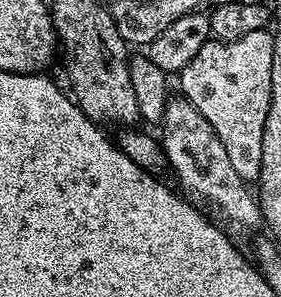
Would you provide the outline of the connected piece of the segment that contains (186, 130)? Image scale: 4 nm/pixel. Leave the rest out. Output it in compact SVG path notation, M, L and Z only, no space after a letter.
M171 97L166 102L160 130L160 142L162 150L166 152L169 170L174 170L175 177L182 182L181 190L199 208L205 209L215 220L223 224L231 223L234 227L254 227L263 222L262 208L257 198L251 192L250 195L246 192L247 184L240 173L236 173L224 145L220 145L216 129L204 121L196 105L184 97Z

